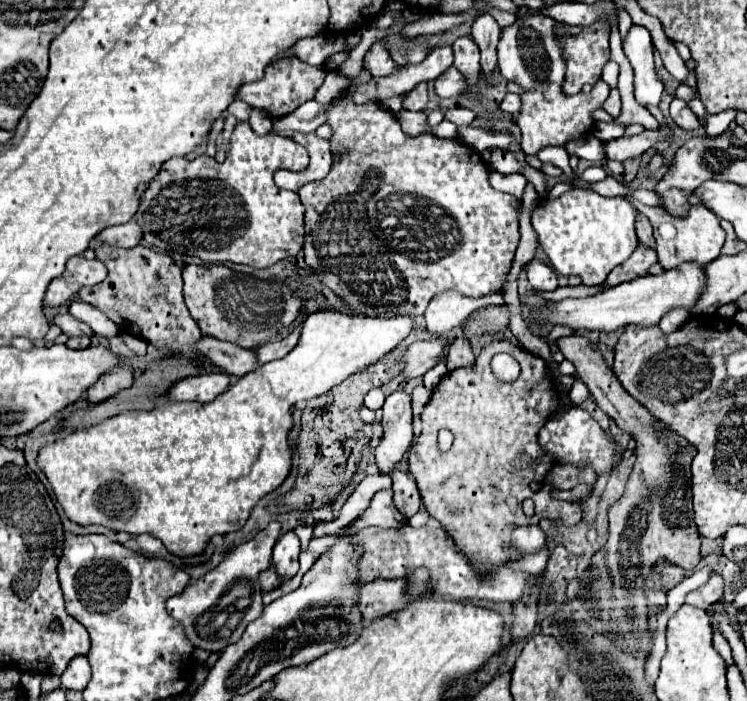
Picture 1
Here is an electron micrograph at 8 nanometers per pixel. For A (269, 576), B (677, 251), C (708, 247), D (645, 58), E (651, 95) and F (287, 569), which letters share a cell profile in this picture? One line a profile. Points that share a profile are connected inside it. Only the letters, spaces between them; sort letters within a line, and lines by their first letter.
A
B C
D E
F

